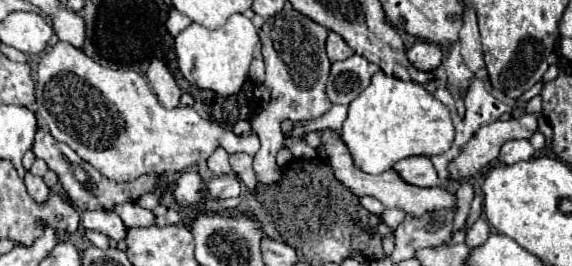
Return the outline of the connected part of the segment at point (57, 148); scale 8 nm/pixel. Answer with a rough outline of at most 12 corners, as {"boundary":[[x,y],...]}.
{"boundary":[[39,129],[45,159],[79,211],[135,203],[157,175],[115,183]]}

